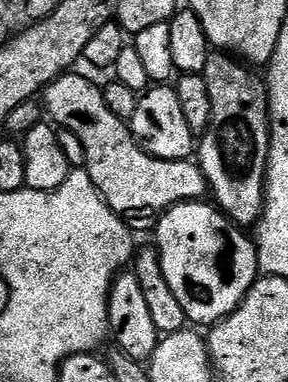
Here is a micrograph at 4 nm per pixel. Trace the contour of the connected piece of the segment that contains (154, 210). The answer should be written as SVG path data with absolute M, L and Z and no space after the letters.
M76 73L63 74L45 86L42 91L42 106L47 117L57 127L74 132L74 136L82 140L83 169L88 171L90 180L94 180L98 192L104 197L104 203L113 212L121 216L159 216L171 206L183 202L199 202L209 193L208 181L195 161L155 158L142 150L132 135L129 123L110 112L103 89Z

